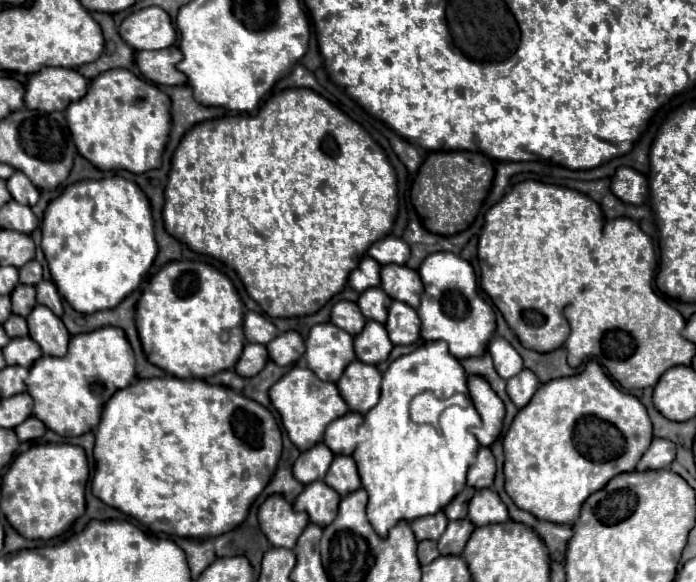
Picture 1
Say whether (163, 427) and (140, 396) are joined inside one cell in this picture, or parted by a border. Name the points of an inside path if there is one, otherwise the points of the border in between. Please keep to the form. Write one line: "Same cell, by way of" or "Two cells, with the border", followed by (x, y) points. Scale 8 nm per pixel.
Same cell, by way of (167, 413)

